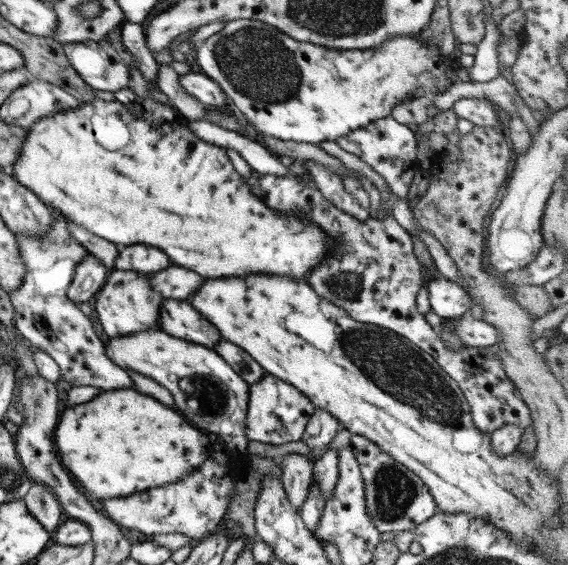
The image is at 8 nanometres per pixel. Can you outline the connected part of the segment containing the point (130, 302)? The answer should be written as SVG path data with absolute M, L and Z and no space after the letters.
M111 269L102 287L93 307L105 335L117 337L159 329L159 304L163 298L149 288L146 277L137 271Z

